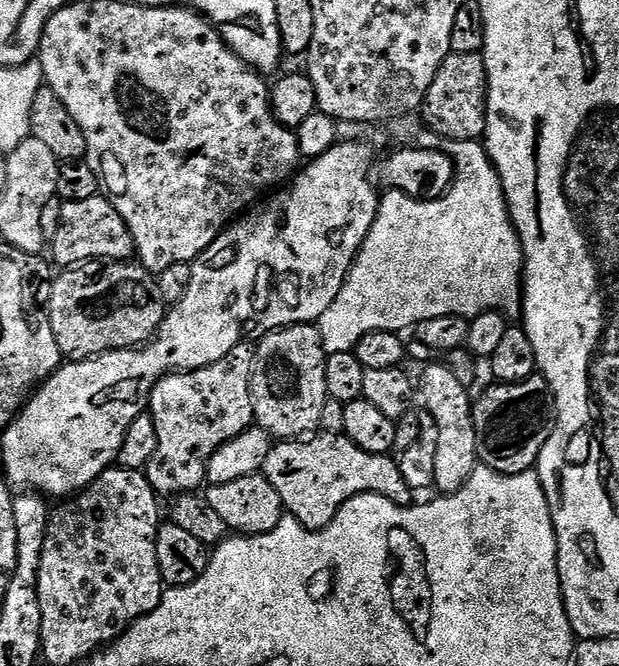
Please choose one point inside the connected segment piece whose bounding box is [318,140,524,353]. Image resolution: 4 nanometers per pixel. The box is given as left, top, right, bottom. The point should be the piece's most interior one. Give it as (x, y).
(460, 254)

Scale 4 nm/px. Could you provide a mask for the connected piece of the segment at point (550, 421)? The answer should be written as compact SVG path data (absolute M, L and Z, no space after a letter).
M539 374L517 384L496 382L491 386L493 388L486 389L480 397L477 395L472 405L478 438L476 455L479 463L490 470L507 476L522 474L535 465L556 422L556 400L552 397L552 388Z

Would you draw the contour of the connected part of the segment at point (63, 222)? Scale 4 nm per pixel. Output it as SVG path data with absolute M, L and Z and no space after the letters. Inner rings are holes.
M104 194L82 198L82 202L63 201L58 234L50 242L50 252L51 248L53 262L64 270L90 260L128 260L134 252L132 235L126 222L122 222L122 214L114 210Z

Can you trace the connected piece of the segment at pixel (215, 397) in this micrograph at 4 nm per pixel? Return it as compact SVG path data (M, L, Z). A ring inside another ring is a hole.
M241 342L218 362L190 372L170 372L153 386L146 408L154 422L156 445L146 475L161 497L175 498L182 492L196 492L199 484L205 483L212 455L227 440L253 427L250 394L253 351L251 343Z

